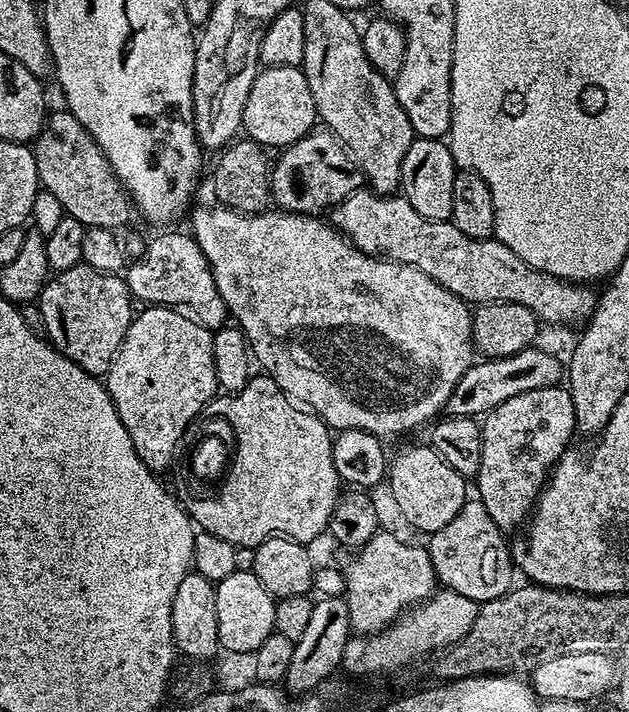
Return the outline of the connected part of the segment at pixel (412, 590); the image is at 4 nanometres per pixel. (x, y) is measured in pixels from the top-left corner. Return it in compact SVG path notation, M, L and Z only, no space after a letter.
M377 530L374 538L351 553L342 571L346 578L344 596L348 601L353 633L371 636L389 628L399 616L423 604L437 591L436 571L427 547L396 537L392 532Z

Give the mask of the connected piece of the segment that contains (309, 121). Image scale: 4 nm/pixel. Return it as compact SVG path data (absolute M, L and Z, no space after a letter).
M265 67L257 71L254 86L250 86L250 98L246 98L246 110L244 111L242 128L247 139L263 144L268 150L273 150L272 148L283 150L289 144L298 142L298 138L311 132L317 124L314 94L310 94L310 86L299 67Z

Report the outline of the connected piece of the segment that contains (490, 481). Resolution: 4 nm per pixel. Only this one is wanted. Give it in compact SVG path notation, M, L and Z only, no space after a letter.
M557 386L554 388L539 388L538 390L526 390L522 394L514 394L514 398L506 398L506 402L499 404L493 412L487 413L480 424L480 433L482 434L482 466L478 466L478 474L474 477L474 488L478 493L478 499L481 504L486 506L486 514L494 518L494 522L499 526L500 531L505 534L511 534L515 528L523 529L526 521L531 517L532 510L536 506L536 501L540 499L540 492L548 483L548 478L552 474L553 468L560 460L561 454L573 443L572 436L576 432L576 415L574 414L574 402L570 398L567 387Z

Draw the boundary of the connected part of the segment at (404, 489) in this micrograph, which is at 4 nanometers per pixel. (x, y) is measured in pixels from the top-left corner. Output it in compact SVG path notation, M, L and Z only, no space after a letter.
M424 444L398 453L396 461L393 464L391 461L387 469L386 481L411 528L417 533L431 534L442 530L442 526L462 510L465 500L469 499L470 488L468 492L465 477L460 476L454 466L447 464L435 448Z

